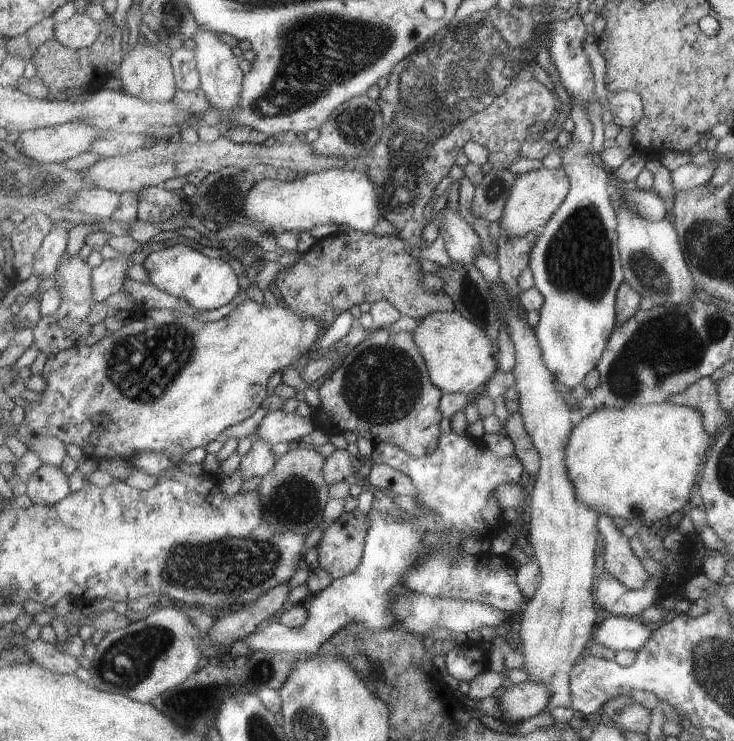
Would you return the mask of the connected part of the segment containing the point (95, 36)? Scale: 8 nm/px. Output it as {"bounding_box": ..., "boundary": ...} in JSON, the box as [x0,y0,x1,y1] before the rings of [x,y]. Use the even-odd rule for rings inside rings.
{"bounding_box":[55,13,101,51],"boundary":[[[77,13],[69,21],[56,24],[55,36],[67,47],[82,51],[94,46],[101,37],[101,23],[87,14]]]}

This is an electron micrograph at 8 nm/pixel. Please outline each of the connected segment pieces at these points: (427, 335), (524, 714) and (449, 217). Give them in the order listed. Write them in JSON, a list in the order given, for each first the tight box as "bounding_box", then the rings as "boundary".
[{"bounding_box":[414,311,500,394],"boundary":[[[460,311],[432,313],[421,321],[420,326],[414,331],[416,342],[419,344],[420,352],[423,352],[424,358],[427,360],[432,382],[445,393],[474,394],[500,369],[497,357],[498,347],[489,338],[487,331],[480,329],[475,322],[465,317]]]},{"bounding_box":[498,680,554,724],"boundary":[[[527,680],[500,691],[498,696],[503,716],[517,724],[546,711],[554,694],[548,685]]]},{"bounding_box":[442,206,482,265],"boundary":[[[448,206],[444,208],[445,219],[442,229],[445,248],[454,262],[463,265],[474,265],[482,252],[482,238],[472,228],[472,224],[459,212],[452,212]]]}]

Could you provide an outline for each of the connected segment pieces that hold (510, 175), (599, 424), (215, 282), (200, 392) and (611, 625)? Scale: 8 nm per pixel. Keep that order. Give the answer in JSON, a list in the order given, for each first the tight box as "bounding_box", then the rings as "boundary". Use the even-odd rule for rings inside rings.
[{"bounding_box":[473,168,519,222],"boundary":[[[494,168],[476,187],[473,214],[491,222],[502,220],[508,199],[512,196],[519,174],[512,170]]]},{"bounding_box":[567,401,715,527],"boundary":[[[666,401],[658,404],[628,404],[624,408],[602,407],[584,418],[581,423],[576,425],[575,431],[572,431],[571,441],[567,448],[567,465],[576,494],[583,503],[594,507],[601,515],[610,515],[614,518],[620,516],[628,521],[634,520],[634,522],[640,518],[648,527],[658,520],[664,520],[666,516],[672,516],[674,512],[682,510],[686,506],[686,502],[690,502],[690,498],[699,484],[702,467],[707,461],[707,450],[714,444],[714,438],[715,436],[707,430],[703,412],[686,405],[677,405]]]},{"bounding_box":[143,245,241,310],"boundary":[[[175,245],[156,251],[143,264],[151,285],[172,296],[191,301],[198,310],[216,310],[228,306],[241,292],[241,278],[230,262],[205,256],[190,246]]]},{"bounding_box":[24,298,328,464],"boundary":[[[246,298],[241,302],[229,315],[220,320],[212,322],[198,322],[194,316],[180,316],[178,312],[172,309],[149,309],[148,307],[140,308],[138,314],[133,318],[130,324],[127,324],[122,330],[116,334],[107,334],[107,336],[90,346],[72,347],[54,354],[50,354],[46,360],[46,364],[42,375],[47,381],[47,387],[41,392],[39,402],[28,403],[24,406],[27,417],[25,422],[28,423],[37,433],[46,435],[47,437],[56,437],[66,444],[77,444],[88,458],[92,460],[122,459],[130,464],[130,461],[148,454],[149,452],[163,452],[169,457],[184,458],[184,454],[188,454],[190,450],[210,446],[214,440],[223,436],[230,426],[242,424],[244,420],[248,420],[250,416],[254,416],[260,408],[264,407],[264,399],[270,394],[270,378],[277,371],[286,366],[297,364],[302,356],[307,356],[308,347],[314,342],[318,342],[320,337],[326,334],[328,329],[324,329],[316,319],[307,319],[293,311],[282,299],[278,301],[276,308],[266,308],[261,306],[256,300]],[[96,414],[107,414],[111,420],[107,426],[97,426],[92,422],[92,418]]]},{"bounding_box":[593,615,655,652],"boundary":[[[611,615],[595,628],[593,640],[616,652],[640,652],[652,638],[655,627],[640,618]]]}]

